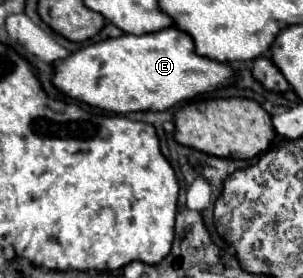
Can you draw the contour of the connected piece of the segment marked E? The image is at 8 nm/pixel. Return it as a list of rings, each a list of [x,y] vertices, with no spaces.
[[[174,26],[158,30],[158,32],[142,34],[142,36],[122,34],[120,38],[108,38],[108,40],[84,46],[62,60],[56,60],[52,66],[54,66],[52,84],[64,96],[84,102],[92,108],[114,112],[114,114],[128,114],[128,112],[140,112],[140,110],[152,110],[152,112],[168,110],[176,104],[192,100],[194,96],[202,92],[212,92],[214,88],[228,84],[234,76],[234,70],[230,66],[198,56],[194,52],[192,38]]]

